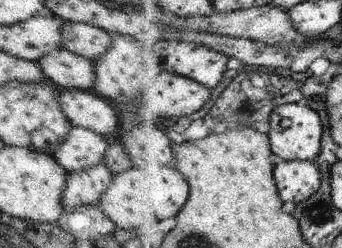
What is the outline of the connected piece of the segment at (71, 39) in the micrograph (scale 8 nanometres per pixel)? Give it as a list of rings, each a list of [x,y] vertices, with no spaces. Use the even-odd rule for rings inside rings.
[[[65,22],[61,31],[61,47],[95,62],[108,51],[114,36],[90,24]]]

